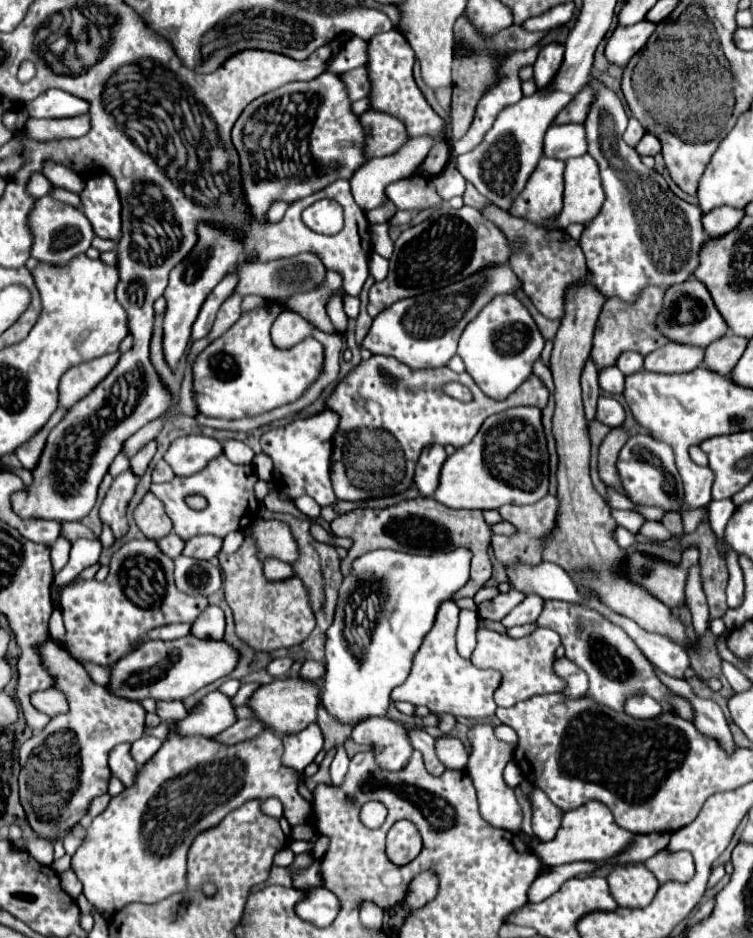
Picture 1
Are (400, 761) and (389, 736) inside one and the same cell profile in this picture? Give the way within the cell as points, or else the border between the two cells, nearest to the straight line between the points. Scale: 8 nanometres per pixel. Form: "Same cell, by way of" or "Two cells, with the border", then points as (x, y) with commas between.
Same cell, by way of (402, 755)

